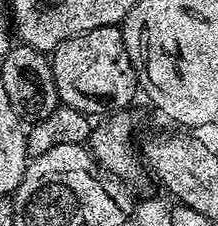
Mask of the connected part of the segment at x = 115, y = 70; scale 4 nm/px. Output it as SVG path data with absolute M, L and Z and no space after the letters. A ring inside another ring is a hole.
M102 25L93 31L85 31L81 35L65 39L65 43L61 43L53 50L49 60L53 79L57 83L60 102L82 113L88 115L103 113L99 115L107 115L112 111L126 110L127 104L135 97L135 89L137 93L135 68L129 59L129 51L125 51L123 30L119 25Z

